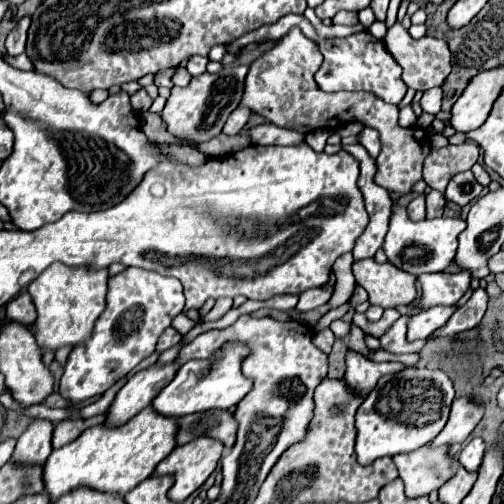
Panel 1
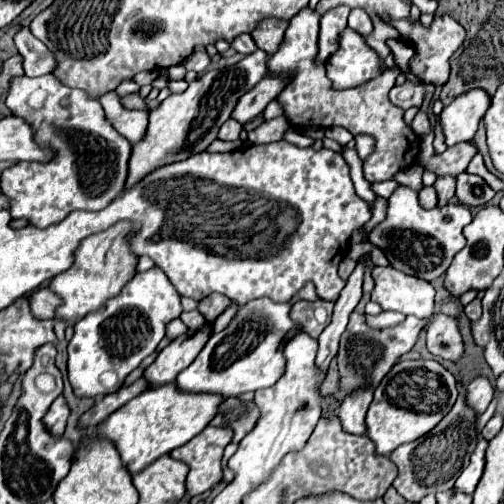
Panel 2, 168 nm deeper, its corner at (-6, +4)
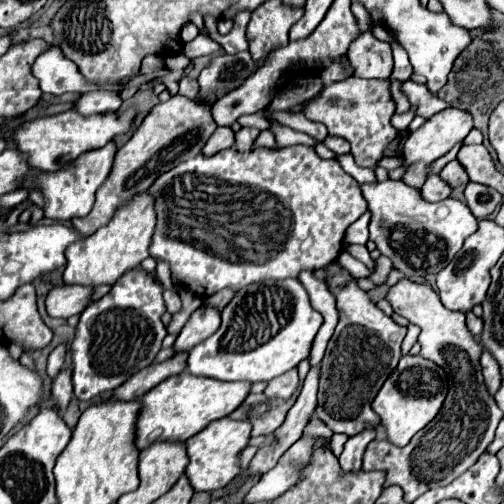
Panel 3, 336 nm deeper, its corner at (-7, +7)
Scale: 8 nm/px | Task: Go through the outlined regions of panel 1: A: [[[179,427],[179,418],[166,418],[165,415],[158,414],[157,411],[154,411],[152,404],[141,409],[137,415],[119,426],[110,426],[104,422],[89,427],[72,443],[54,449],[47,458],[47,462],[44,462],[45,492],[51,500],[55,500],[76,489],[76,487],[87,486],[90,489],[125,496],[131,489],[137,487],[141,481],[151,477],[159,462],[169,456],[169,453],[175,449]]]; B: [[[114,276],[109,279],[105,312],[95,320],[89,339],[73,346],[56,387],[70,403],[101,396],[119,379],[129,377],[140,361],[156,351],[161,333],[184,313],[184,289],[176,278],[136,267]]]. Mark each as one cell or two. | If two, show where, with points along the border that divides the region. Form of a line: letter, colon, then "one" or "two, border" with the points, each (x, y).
A: one
B: one

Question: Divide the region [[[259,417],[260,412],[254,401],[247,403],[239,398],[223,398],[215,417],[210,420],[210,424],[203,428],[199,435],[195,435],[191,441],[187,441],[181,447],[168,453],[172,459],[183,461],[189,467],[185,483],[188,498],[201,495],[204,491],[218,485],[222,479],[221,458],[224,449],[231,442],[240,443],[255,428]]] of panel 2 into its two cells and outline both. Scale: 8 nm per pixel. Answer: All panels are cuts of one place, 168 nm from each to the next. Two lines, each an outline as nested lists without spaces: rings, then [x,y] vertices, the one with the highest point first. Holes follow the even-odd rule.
[[[223,398],[210,424],[212,427],[229,427],[233,430],[232,443],[238,444],[255,428],[259,417],[254,401],[247,403],[239,398]]]
[[[208,424],[191,441],[168,453],[172,459],[183,461],[189,467],[185,483],[188,498],[201,495],[221,481],[221,458],[232,438],[233,430],[229,427]]]

